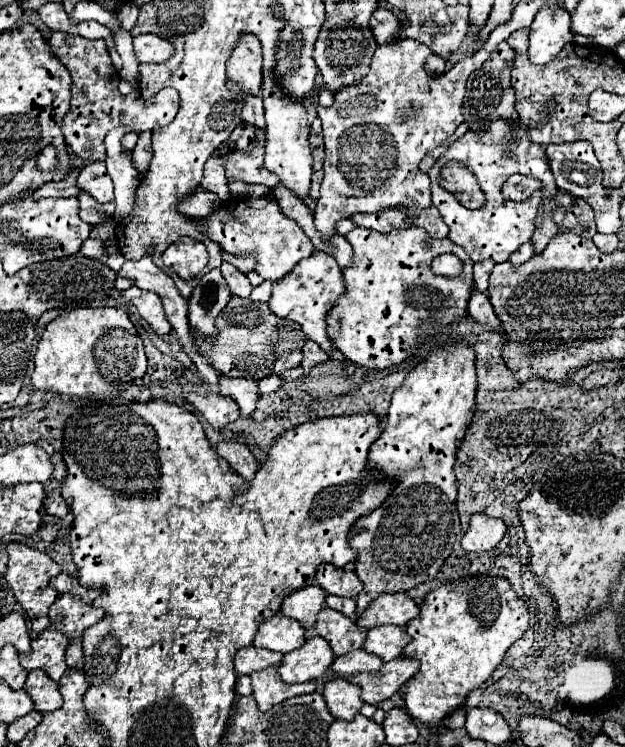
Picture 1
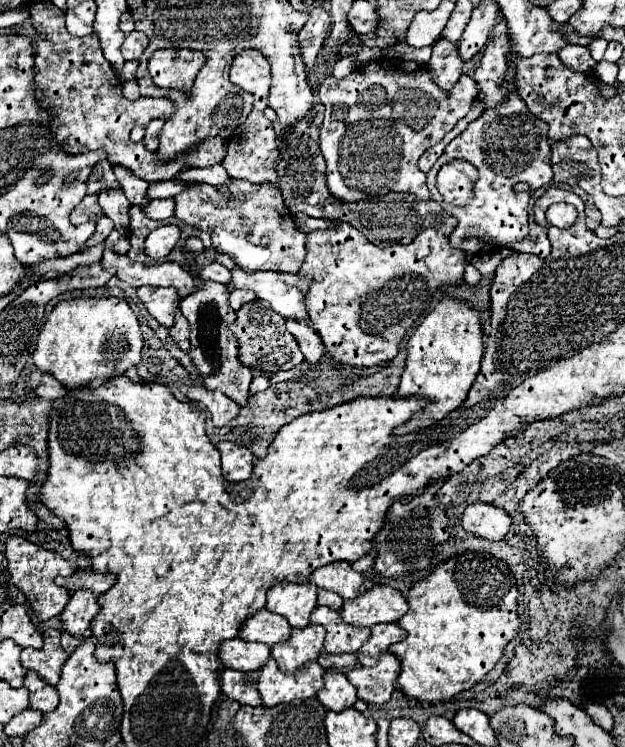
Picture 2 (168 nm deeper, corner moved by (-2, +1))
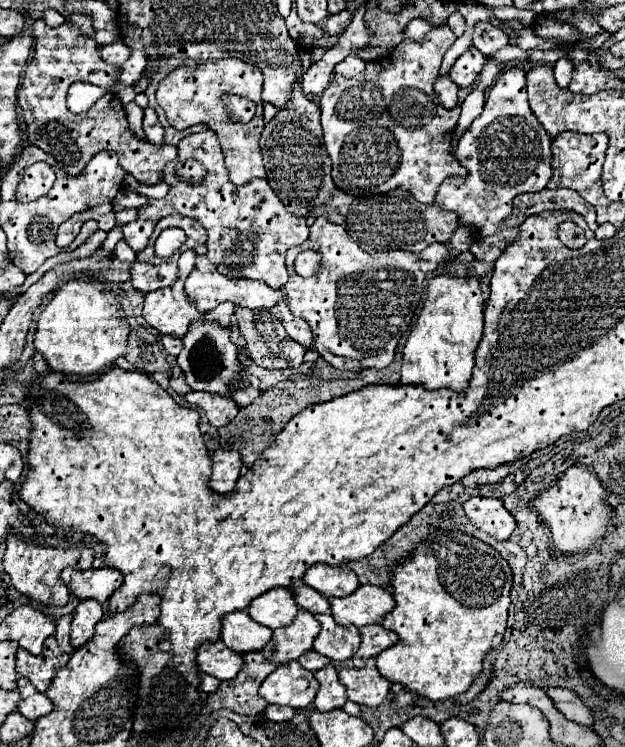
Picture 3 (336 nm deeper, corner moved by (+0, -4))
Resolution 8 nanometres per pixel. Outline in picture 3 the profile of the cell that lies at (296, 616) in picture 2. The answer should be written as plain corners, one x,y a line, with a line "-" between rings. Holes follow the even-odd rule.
274,587
252,601
248,615
270,629
278,629
292,625
298,609
300,607
296,605
296,595
292,595
292,589

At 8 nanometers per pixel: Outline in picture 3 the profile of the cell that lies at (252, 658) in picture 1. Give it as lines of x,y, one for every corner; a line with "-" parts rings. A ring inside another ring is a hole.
222,641
204,643
198,647
198,667
222,681
236,679
238,671
244,667
244,655
228,649

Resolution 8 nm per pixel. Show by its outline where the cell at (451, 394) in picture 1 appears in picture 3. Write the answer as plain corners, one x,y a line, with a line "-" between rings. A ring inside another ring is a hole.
440,275
430,279
428,297
416,327
404,345
402,385
422,385
424,389
452,389
462,393
474,369
474,353
482,339
484,297
474,277
458,279

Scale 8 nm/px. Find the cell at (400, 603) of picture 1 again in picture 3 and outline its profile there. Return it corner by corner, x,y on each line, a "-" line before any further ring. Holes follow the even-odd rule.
360,585
352,595
342,597
342,599
330,599
330,613
334,617
334,621
338,625
356,625
356,627
364,627
368,623
380,623
380,619
384,619
388,613
392,613
396,607
394,597
390,591
376,587
376,585

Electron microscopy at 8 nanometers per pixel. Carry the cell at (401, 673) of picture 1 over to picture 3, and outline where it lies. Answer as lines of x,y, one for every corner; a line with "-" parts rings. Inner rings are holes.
368,659
362,669
340,669
338,675
348,691
348,699
358,705
378,707
390,691
390,681
378,673
374,659

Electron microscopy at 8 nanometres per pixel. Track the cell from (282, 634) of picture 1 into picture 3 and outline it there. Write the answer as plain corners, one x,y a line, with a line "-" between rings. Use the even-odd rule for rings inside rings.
246,611
226,615
222,623
222,641
232,651
262,651
272,641
272,629
256,623

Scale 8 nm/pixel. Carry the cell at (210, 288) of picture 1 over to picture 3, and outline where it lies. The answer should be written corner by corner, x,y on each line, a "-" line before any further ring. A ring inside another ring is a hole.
192,323
190,331
184,335
184,349
178,355
178,365
182,367
186,375
186,383
194,391
208,391
208,393
218,393
218,395
228,395
228,383
236,379
236,375
242,371
240,363
240,351
232,343
232,329
230,327
220,327
220,323

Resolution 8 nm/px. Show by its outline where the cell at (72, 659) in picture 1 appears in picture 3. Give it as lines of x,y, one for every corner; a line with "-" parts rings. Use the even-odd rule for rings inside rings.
66,615
66,617
62,617
60,621
58,621
58,625
56,625
56,639
58,639
58,645
66,651
66,653
72,653
74,649
70,647
70,641
68,641
68,637
70,637
70,621
72,621
72,617
70,615

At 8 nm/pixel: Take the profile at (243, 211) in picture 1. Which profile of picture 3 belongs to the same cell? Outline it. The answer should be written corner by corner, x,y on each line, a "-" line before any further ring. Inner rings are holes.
214,131
194,133
180,141
178,147
178,161
196,159
206,167
204,183
184,183
176,179
174,167
176,163
168,163
164,169
164,181
172,187
164,199
150,201
148,205
138,209
138,219
124,225
124,239
128,245
138,253
146,247
154,225
170,215
180,213
184,217
192,217
204,225
208,233
208,261
228,277
246,277
246,279
260,279
274,289
282,289
288,281
286,271
286,251
294,245
300,245
308,237
308,223
304,217
294,217
286,211
284,203
276,197
272,187
266,179
254,179
244,187
236,187
230,183
224,167
224,155
218,145
218,137

